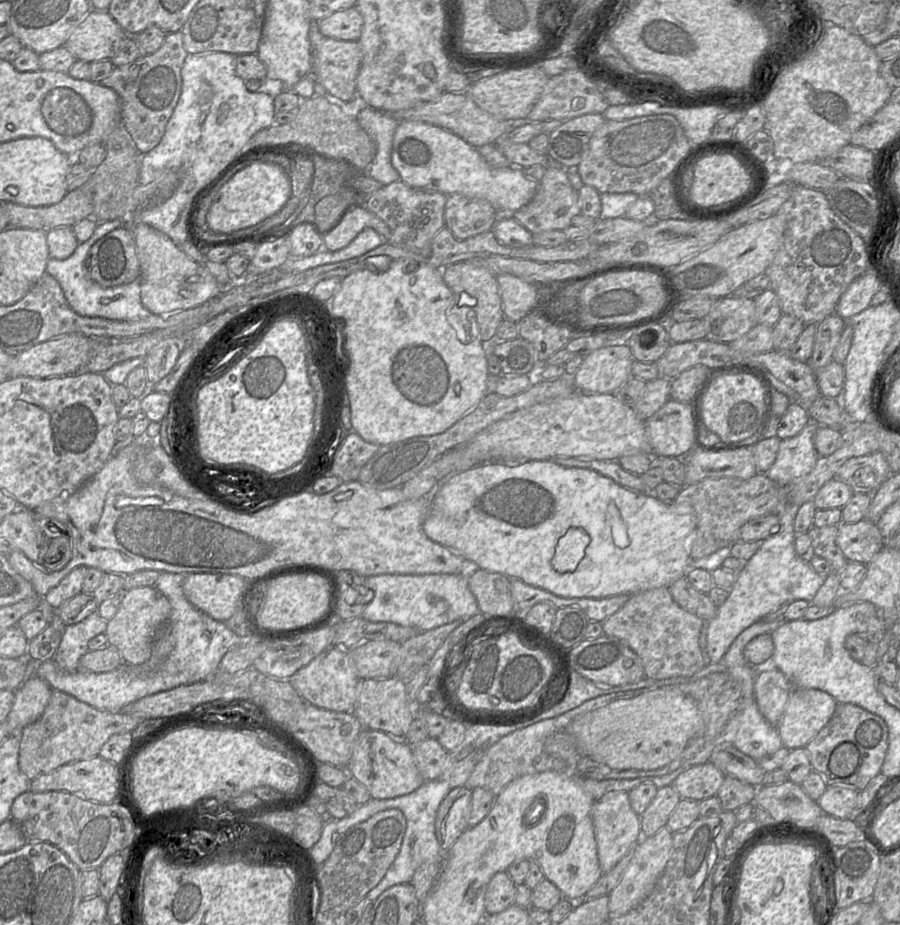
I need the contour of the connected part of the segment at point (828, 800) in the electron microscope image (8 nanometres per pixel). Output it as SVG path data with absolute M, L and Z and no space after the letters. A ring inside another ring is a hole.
M828 785L817 801L824 814L852 818L857 811L859 790L846 785Z

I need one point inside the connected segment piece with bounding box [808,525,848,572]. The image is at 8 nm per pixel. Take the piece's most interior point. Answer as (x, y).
(823, 539)

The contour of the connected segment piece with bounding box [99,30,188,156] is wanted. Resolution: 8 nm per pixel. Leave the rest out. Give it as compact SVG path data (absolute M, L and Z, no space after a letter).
M181 30L170 32L157 51L140 56L131 63L114 67L110 75L99 82L118 94L121 102L121 123L141 156L155 148L164 135L181 93L181 69L187 54Z

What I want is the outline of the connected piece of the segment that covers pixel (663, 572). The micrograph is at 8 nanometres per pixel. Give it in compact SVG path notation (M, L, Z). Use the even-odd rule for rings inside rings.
M533 460L515 467L504 463L487 462L466 471L450 475L432 493L431 509L423 522L423 530L432 541L449 549L460 551L464 558L474 562L481 570L496 572L508 578L517 578L524 583L543 589L561 598L604 598L626 594L632 595L659 587L669 587L688 572L688 558L692 542L697 533L697 518L693 514L679 514L673 510L669 502L657 499L653 492L637 492L623 487L609 477L585 468L565 467L550 460ZM569 528L582 528L590 537L584 557L572 572L559 573L552 566L555 547L558 540Z

